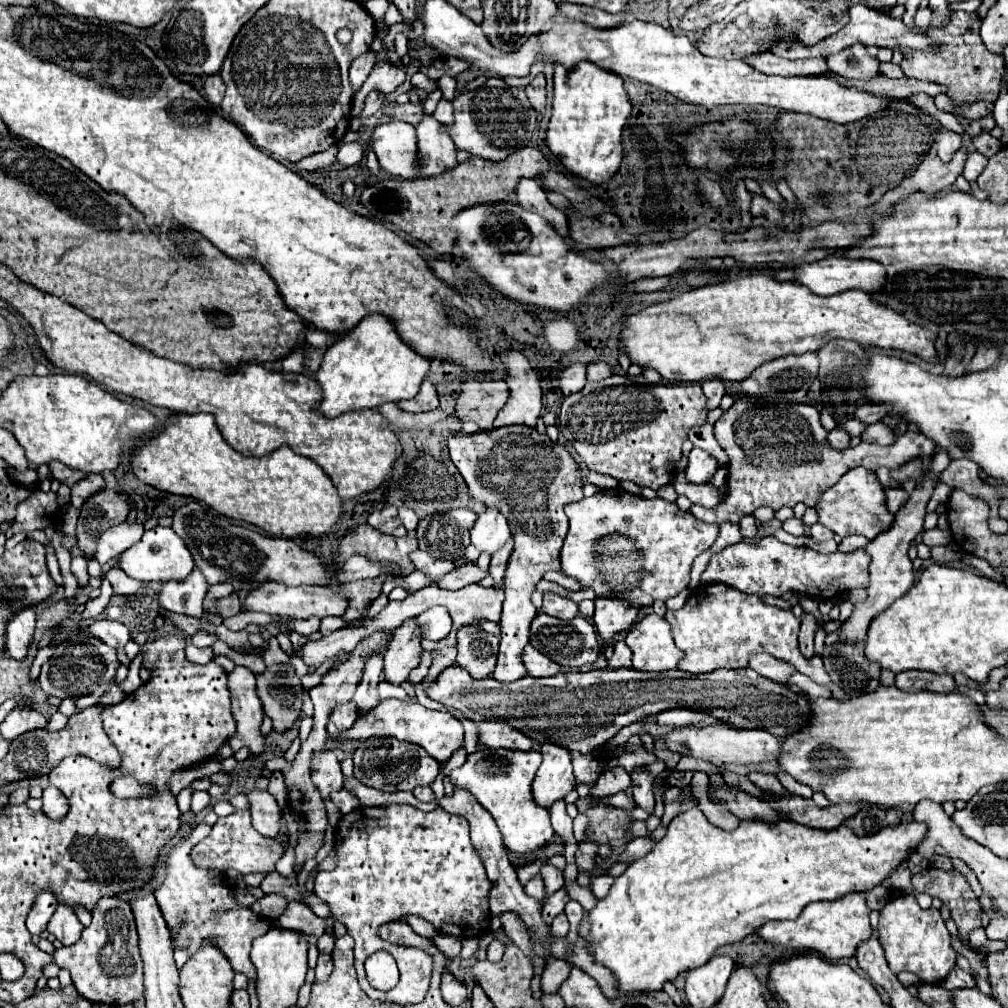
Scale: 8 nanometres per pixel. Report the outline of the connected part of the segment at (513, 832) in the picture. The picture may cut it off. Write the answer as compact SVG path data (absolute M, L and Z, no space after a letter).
M481 749L477 753L471 753L465 765L453 769L449 775L455 787L469 789L475 795L475 799L491 813L503 835L505 847L519 855L541 849L555 835L549 821L549 809L539 807L533 801L531 793L531 783L539 765L541 765L539 751L519 753L507 749Z

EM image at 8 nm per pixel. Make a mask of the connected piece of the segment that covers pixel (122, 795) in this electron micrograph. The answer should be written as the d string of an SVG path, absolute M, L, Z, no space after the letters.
M121 777L121 779L115 779L113 785L111 785L111 791L115 797L119 799L139 799L139 797L155 797L155 787L151 785L143 785L139 783L137 779L133 777Z

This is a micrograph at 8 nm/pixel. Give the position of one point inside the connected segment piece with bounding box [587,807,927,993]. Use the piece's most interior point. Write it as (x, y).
(701, 887)

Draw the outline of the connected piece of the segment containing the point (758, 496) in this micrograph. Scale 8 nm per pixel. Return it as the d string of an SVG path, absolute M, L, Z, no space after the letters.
M757 399L757 401L735 401L731 409L727 409L719 421L715 423L715 439L721 445L721 449L729 455L729 477L727 477L727 499L719 503L715 509L705 509L699 505L691 507L691 513L707 523L717 523L721 525L723 521L739 523L745 515L751 515L759 507L771 507L771 509L781 509L781 507L795 507L797 503L805 503L807 507L815 507L819 497L831 489L849 469L863 465L869 471L875 471L877 467L887 467L887 469L897 469L903 463L907 463L913 457L923 457L929 459L933 457L935 445L929 437L925 437L919 431L907 431L901 435L891 447L883 445L871 445L871 443L859 443L857 447L851 449L833 449L827 443L827 431L823 429L819 421L819 411L813 405L807 403L791 403L783 405L777 401L767 401L767 399Z

